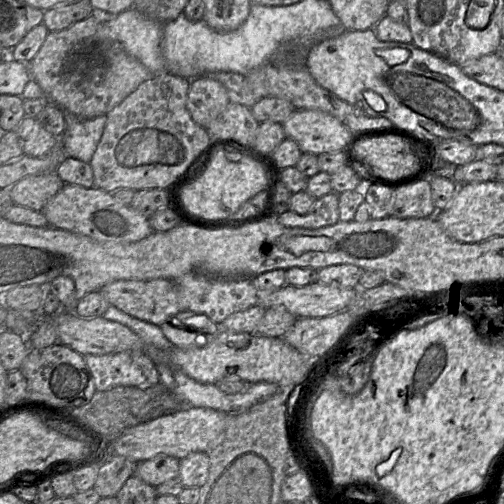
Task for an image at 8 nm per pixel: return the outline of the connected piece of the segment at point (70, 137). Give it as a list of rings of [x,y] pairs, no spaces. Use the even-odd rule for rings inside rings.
[[[64,111],[65,132],[59,138],[65,157],[90,163],[101,140],[106,116],[81,119]]]

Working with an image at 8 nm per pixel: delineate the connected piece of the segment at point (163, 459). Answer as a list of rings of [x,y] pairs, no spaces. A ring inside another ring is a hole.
[[[157,456],[137,464],[134,476],[157,487],[179,476],[180,460],[170,456]]]

